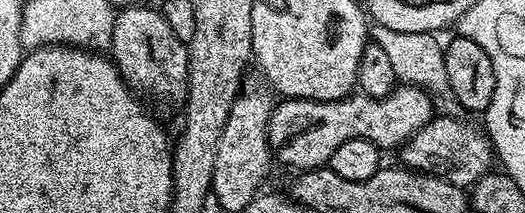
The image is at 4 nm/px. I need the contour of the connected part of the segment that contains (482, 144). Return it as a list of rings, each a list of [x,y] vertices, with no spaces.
[[[433,116],[409,141],[404,142],[398,150],[399,164],[406,169],[419,173],[433,173],[446,183],[454,183],[464,190],[471,190],[482,175],[490,172],[494,165],[492,143],[483,128],[471,125],[468,121],[459,121],[456,117]]]

